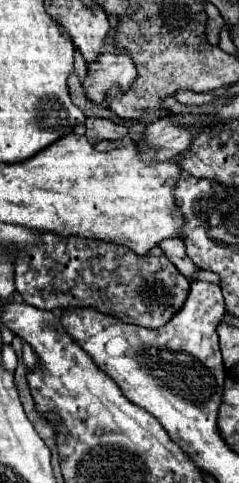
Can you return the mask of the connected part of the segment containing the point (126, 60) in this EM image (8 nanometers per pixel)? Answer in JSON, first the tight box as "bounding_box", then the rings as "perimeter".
{"bounding_box":[83,53,135,105],"perimeter":[[[103,53],[93,63],[87,63],[87,75],[83,79],[83,93],[97,105],[105,105],[105,93],[111,85],[129,89],[135,81],[135,65],[129,55]]]}

